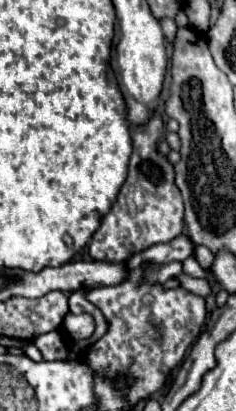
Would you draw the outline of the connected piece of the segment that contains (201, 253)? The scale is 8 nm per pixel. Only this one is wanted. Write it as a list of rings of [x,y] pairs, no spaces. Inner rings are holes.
[[[197,246],[197,248],[195,248],[195,258],[197,258],[197,262],[201,264],[203,270],[211,270],[213,252],[211,252],[209,248],[205,248],[205,246]]]

